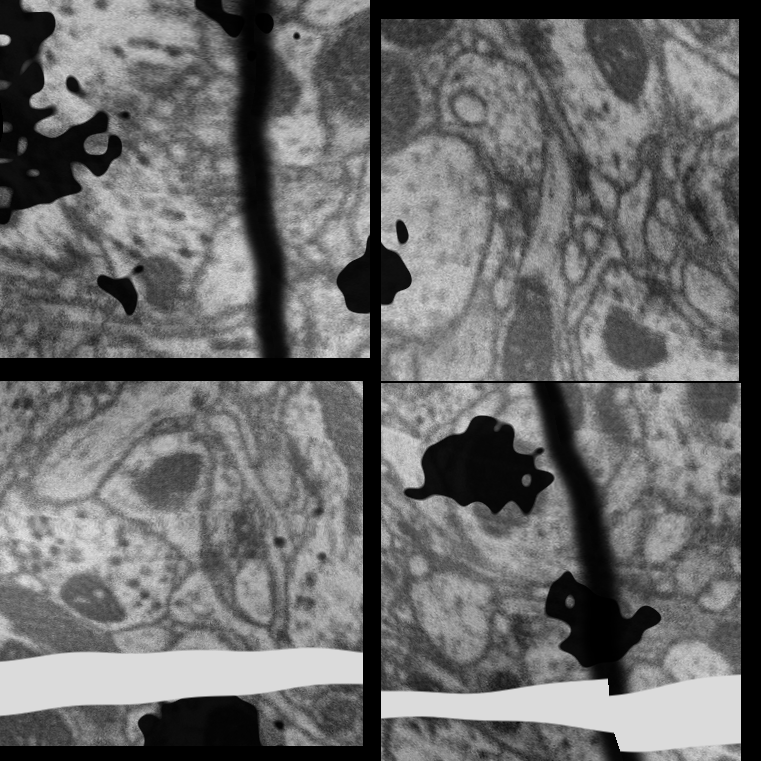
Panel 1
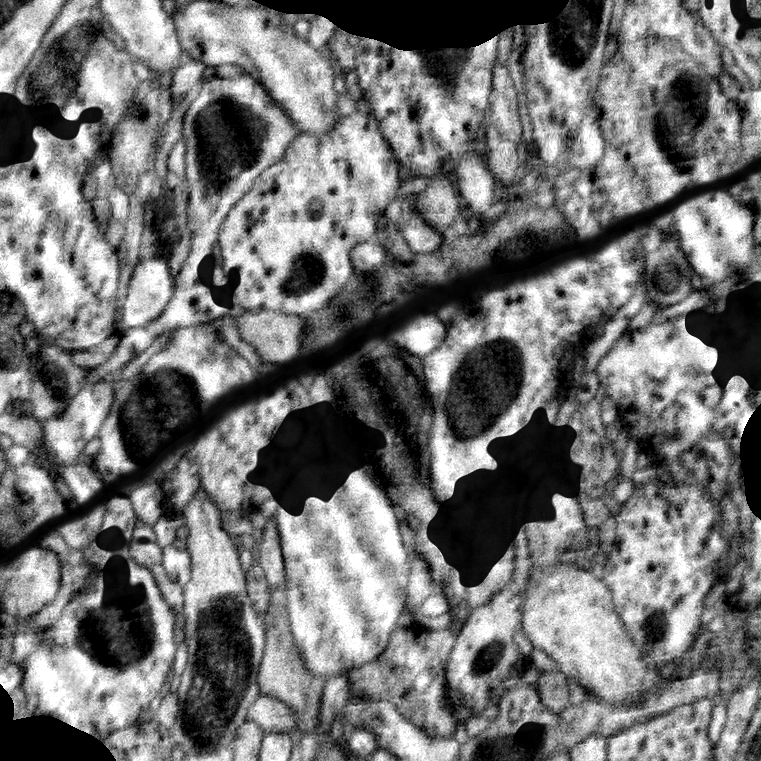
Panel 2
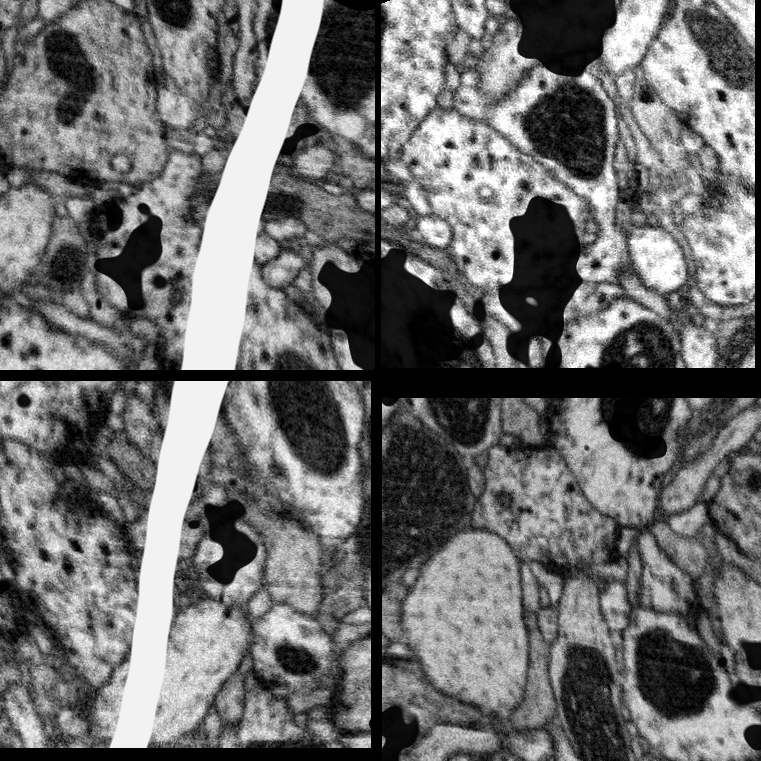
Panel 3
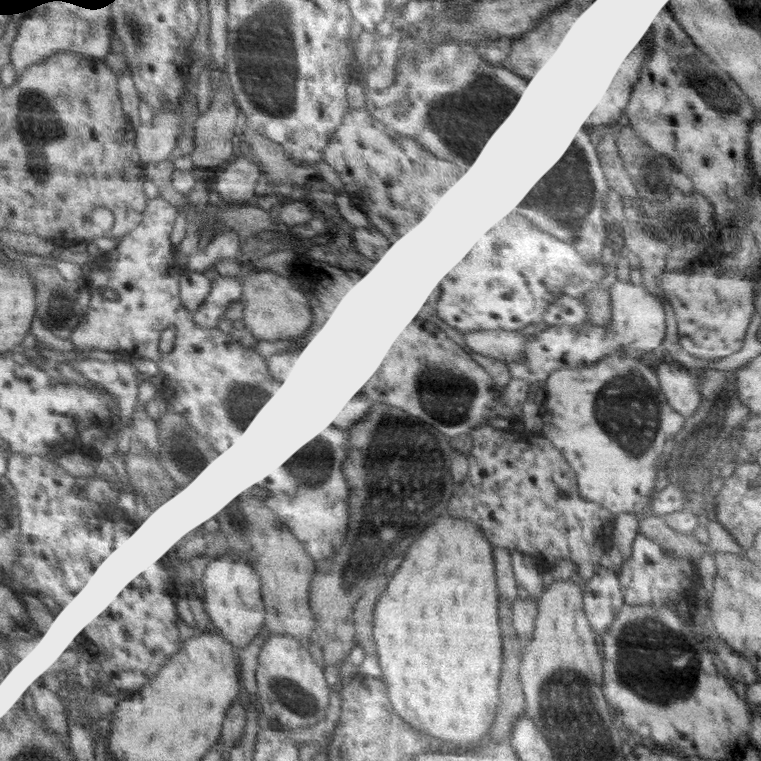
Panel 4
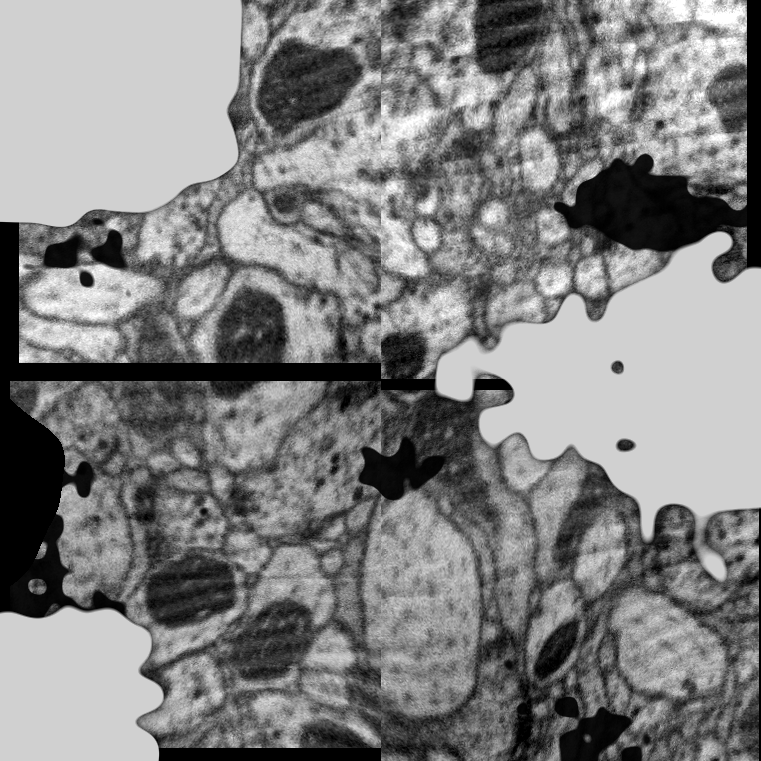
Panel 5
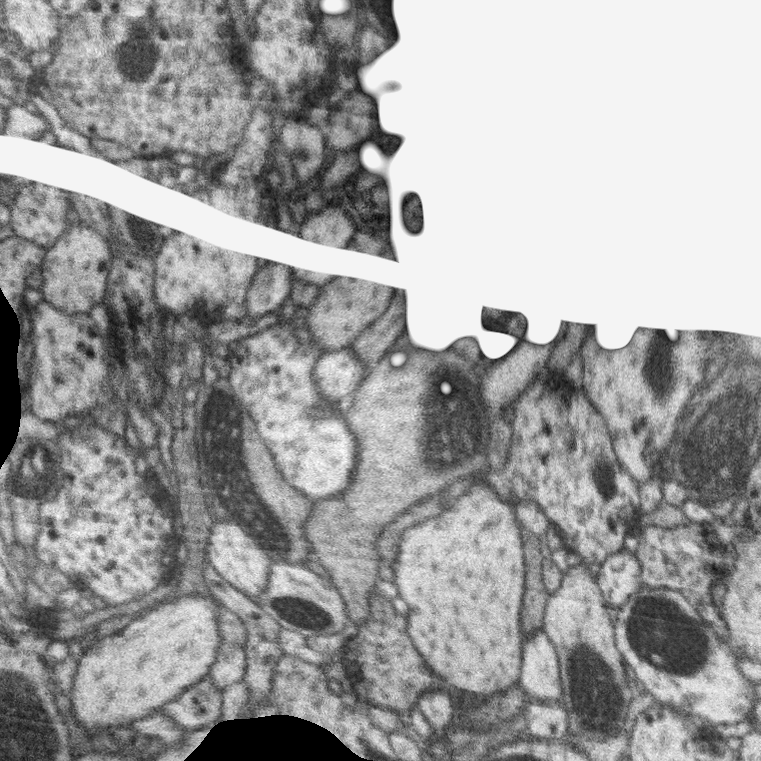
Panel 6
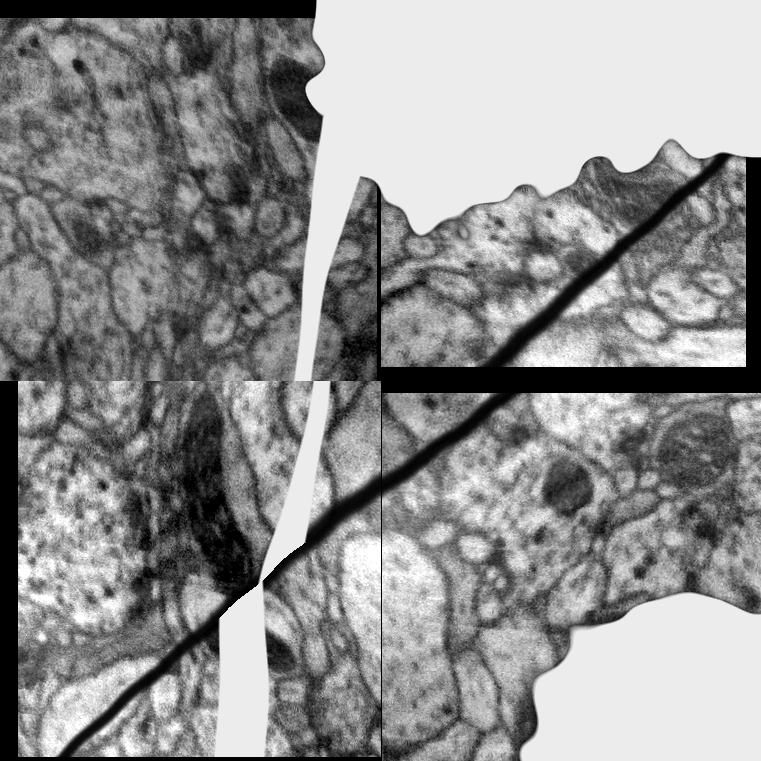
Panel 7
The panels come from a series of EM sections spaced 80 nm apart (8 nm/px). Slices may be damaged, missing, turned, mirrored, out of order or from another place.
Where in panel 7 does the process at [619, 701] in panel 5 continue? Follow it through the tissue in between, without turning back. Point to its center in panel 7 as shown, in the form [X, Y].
[165, 690]

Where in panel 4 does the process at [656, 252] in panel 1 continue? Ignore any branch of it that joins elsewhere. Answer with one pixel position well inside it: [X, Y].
[656, 529]

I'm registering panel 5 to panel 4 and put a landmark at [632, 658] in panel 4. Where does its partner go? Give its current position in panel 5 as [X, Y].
[213, 586]

